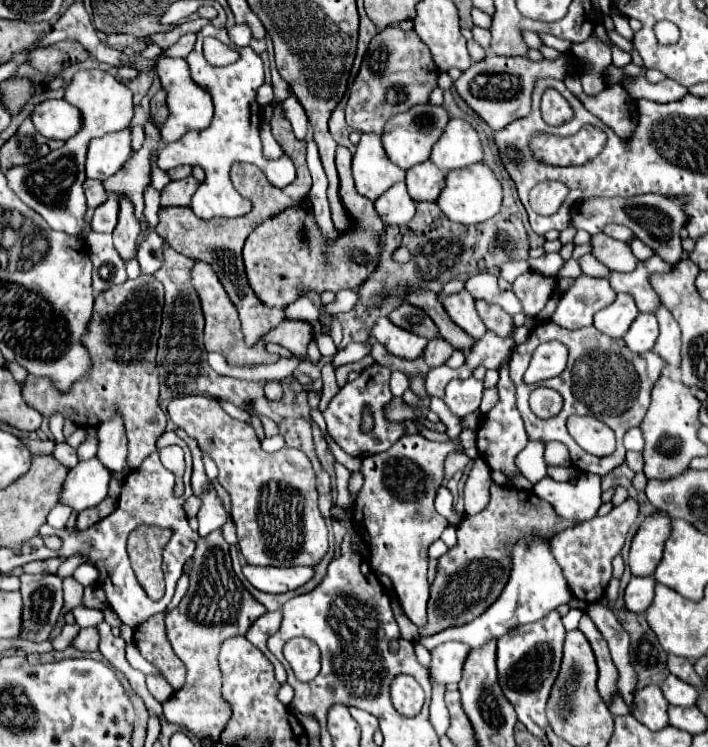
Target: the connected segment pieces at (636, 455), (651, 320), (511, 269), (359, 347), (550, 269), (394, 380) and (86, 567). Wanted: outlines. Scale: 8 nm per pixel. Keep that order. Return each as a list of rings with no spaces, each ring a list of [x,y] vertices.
[[[627,451],[625,461],[635,473],[642,472],[644,460],[641,452]]]
[[[639,314],[631,328],[627,330],[627,334],[623,336],[623,340],[631,352],[643,354],[655,346],[657,336],[659,336],[657,318],[651,314]]]
[[[505,262],[501,266],[501,278],[505,278],[507,282],[513,282],[519,274],[523,274],[527,270],[529,270],[527,262]]]
[[[353,342],[351,346],[341,348],[335,356],[333,356],[333,366],[341,366],[341,364],[351,364],[351,362],[359,362],[363,356],[371,354],[371,346],[367,342]]]
[[[545,254],[545,256],[537,258],[537,260],[531,258],[529,264],[531,264],[531,270],[535,270],[537,274],[543,274],[547,278],[557,278],[557,274],[563,268],[565,260],[559,254]]]
[[[393,372],[391,374],[391,392],[393,396],[403,396],[403,392],[409,388],[409,382],[407,382],[407,376],[403,372]]]
[[[81,564],[73,573],[73,577],[84,587],[94,585],[99,577],[98,570],[89,564]]]

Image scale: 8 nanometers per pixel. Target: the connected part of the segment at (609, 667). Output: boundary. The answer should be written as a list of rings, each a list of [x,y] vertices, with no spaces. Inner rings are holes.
[[[583,616],[581,622],[579,622],[579,630],[587,636],[593,652],[595,652],[595,658],[597,658],[597,666],[599,666],[599,682],[597,682],[597,690],[599,690],[599,696],[603,696],[603,702],[609,706],[615,696],[619,696],[619,690],[617,690],[617,680],[619,680],[619,672],[615,670],[615,664],[609,656],[609,648],[607,648],[607,642],[605,638],[599,634],[599,630],[595,628],[595,624],[591,622],[589,616]]]

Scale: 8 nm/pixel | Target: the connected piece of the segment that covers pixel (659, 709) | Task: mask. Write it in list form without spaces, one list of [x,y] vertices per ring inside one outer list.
[[[651,684],[651,686],[635,692],[631,716],[635,716],[649,730],[661,730],[669,724],[667,706],[669,704],[667,704],[665,696],[661,694],[661,688],[657,684]]]

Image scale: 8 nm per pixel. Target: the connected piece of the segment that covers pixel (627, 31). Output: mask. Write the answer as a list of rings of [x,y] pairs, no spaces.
[[[611,8],[611,18],[613,18],[613,22],[615,22],[615,30],[617,30],[623,38],[633,40],[633,30],[629,28],[627,16],[621,16],[619,12],[615,12],[615,8]]]

